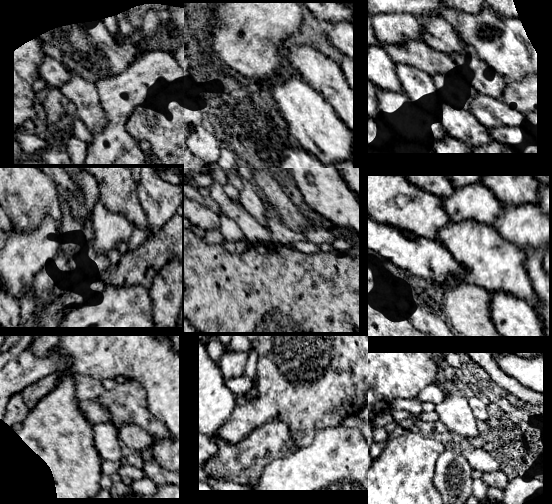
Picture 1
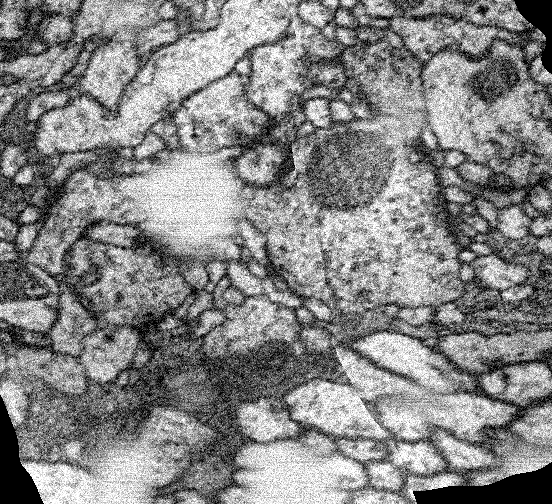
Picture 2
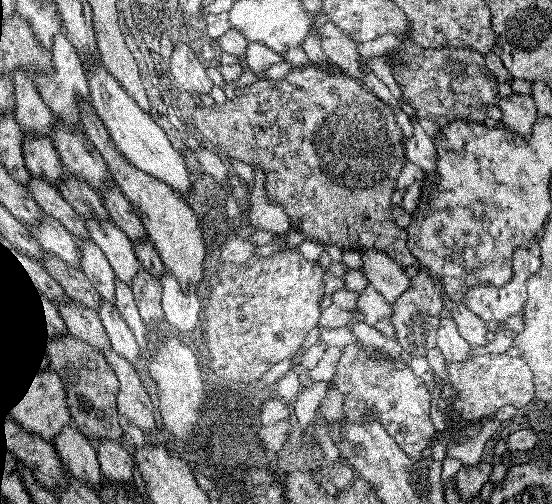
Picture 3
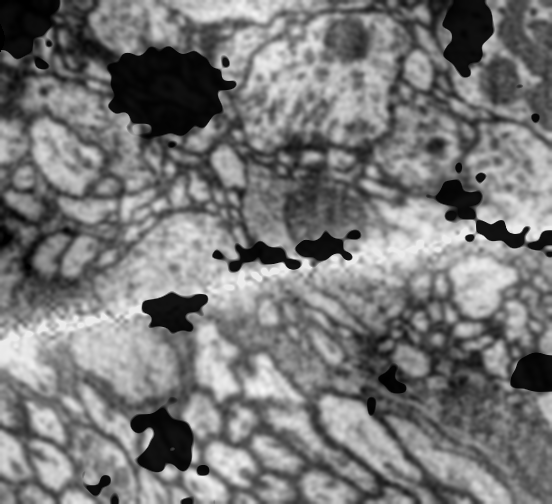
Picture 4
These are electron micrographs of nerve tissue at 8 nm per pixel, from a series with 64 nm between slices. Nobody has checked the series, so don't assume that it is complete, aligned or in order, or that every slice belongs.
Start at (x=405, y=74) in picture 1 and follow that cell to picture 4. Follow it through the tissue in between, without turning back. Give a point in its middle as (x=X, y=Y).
(x=203, y=489)

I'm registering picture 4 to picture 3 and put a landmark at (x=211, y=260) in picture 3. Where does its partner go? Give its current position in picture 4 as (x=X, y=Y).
(x=258, y=326)

